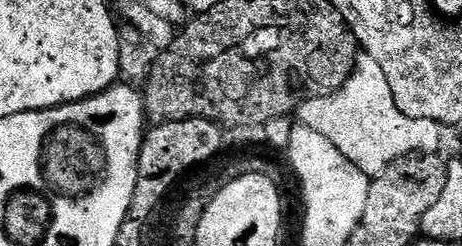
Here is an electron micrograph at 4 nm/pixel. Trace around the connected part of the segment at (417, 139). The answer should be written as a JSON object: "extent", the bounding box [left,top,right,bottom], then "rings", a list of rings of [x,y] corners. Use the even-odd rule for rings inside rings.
{"extent":[295,52,443,178],"rings":[[[364,52],[358,53],[357,63],[343,88],[326,98],[307,100],[297,109],[295,118],[300,125],[315,128],[319,136],[327,136],[347,160],[370,178],[377,177],[395,160],[408,154],[436,154],[442,149],[443,127],[431,120],[403,116],[395,104],[395,96],[391,96],[391,84],[387,84],[383,68]]]}

